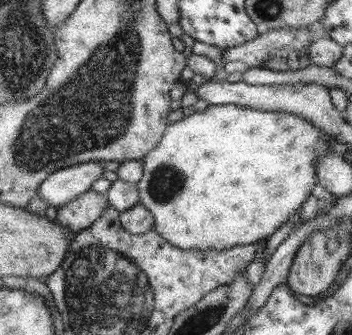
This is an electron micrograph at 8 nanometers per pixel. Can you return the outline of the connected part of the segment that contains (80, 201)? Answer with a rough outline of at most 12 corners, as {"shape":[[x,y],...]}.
{"shape":[[91,189],[60,207],[57,220],[78,234],[109,203]]}

